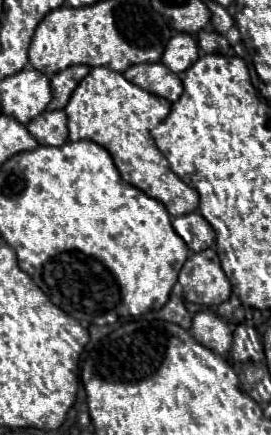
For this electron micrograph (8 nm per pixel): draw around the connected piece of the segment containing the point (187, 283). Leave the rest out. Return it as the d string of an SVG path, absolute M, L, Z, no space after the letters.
M207 248L193 254L179 272L183 296L189 302L217 306L231 294L231 284L219 264L215 250Z

